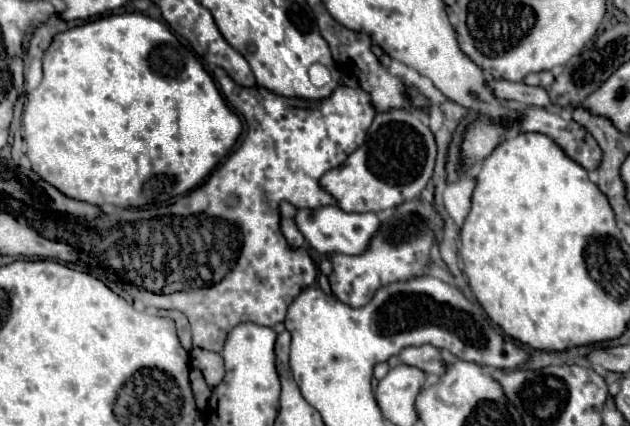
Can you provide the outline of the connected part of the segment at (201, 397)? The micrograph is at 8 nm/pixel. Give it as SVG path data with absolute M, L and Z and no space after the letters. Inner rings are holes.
M191 368L189 376L191 376L191 386L193 386L193 394L195 394L197 406L199 406L199 410L203 410L207 406L209 396L211 396L211 388L205 384L203 374L197 368Z

